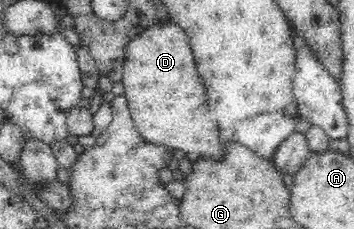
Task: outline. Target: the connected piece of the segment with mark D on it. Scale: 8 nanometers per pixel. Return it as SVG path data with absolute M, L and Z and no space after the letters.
M170 21L149 27L127 45L121 84L136 130L148 143L182 150L186 155L192 152L210 156L214 161L223 159L219 134L202 134L213 126L208 120L206 90L197 72L190 39L178 25Z

